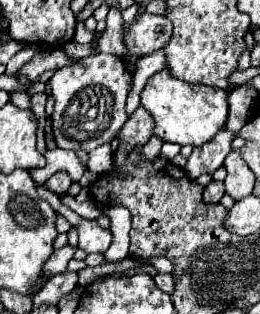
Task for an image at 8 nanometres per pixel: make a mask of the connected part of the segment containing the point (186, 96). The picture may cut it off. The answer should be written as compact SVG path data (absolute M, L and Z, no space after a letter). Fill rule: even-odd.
M168 68L154 74L146 88L142 90L140 104L154 118L154 134L164 142L174 142L180 146L198 148L204 142L210 142L220 130L224 130L228 120L228 92L220 88L210 88L202 84L188 84L170 76Z

